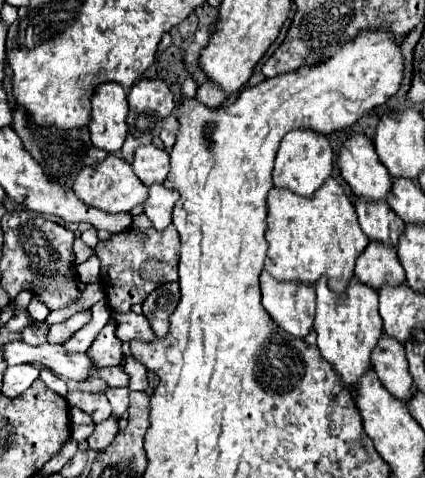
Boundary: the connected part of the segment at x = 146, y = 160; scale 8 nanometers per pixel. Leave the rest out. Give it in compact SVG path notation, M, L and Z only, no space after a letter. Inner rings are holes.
M153 144L139 146L135 150L133 170L145 186L163 184L163 180L169 174L169 154Z

